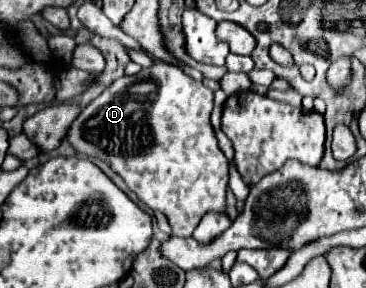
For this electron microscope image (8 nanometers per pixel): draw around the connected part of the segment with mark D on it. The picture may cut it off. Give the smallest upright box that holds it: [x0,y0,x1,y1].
[67,61,229,237]

